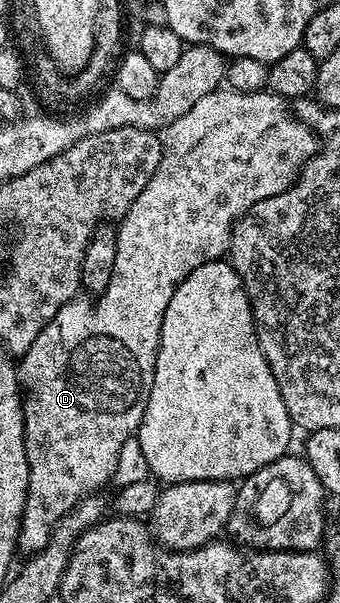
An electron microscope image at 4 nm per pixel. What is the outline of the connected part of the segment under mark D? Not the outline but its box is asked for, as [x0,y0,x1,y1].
[17,88,321,556]

